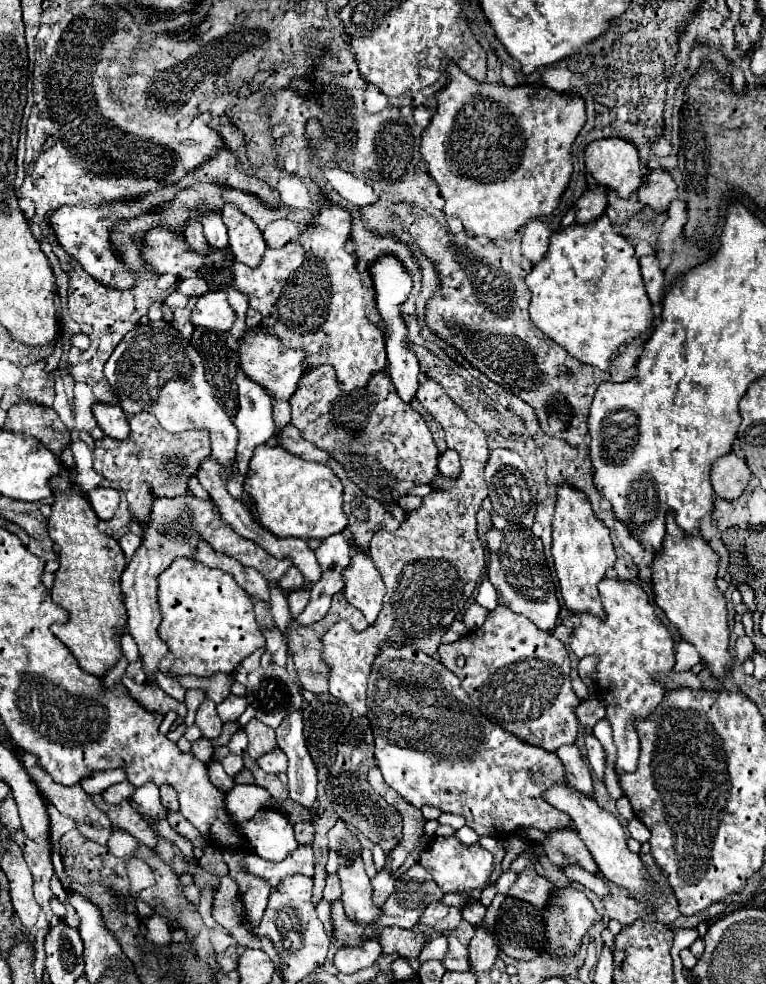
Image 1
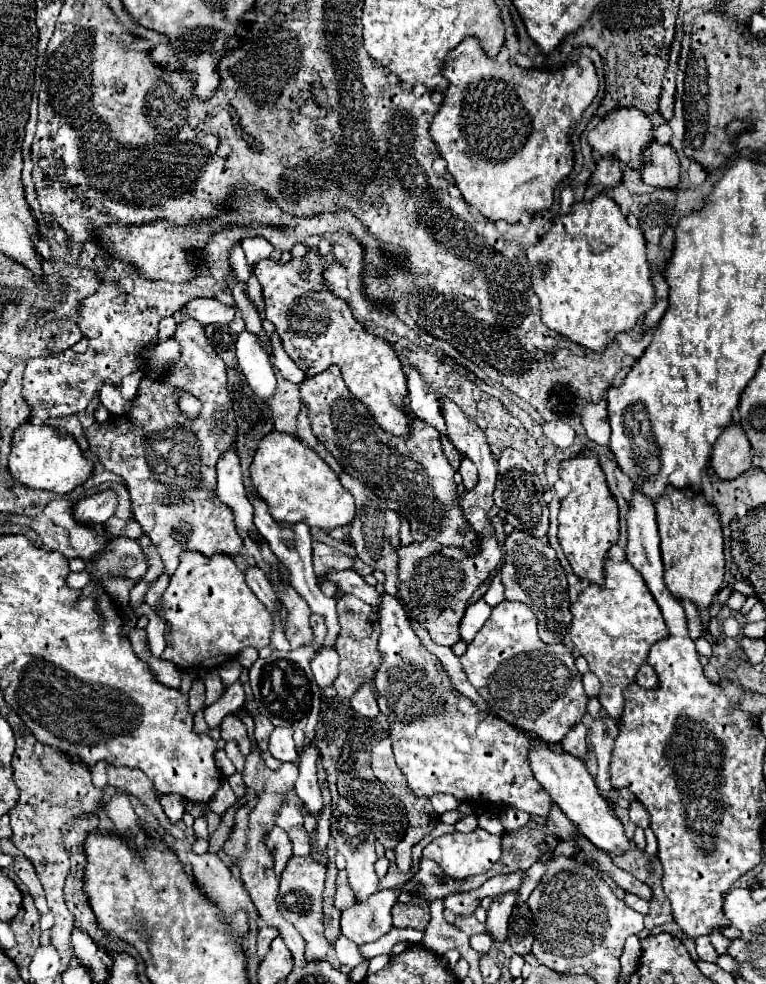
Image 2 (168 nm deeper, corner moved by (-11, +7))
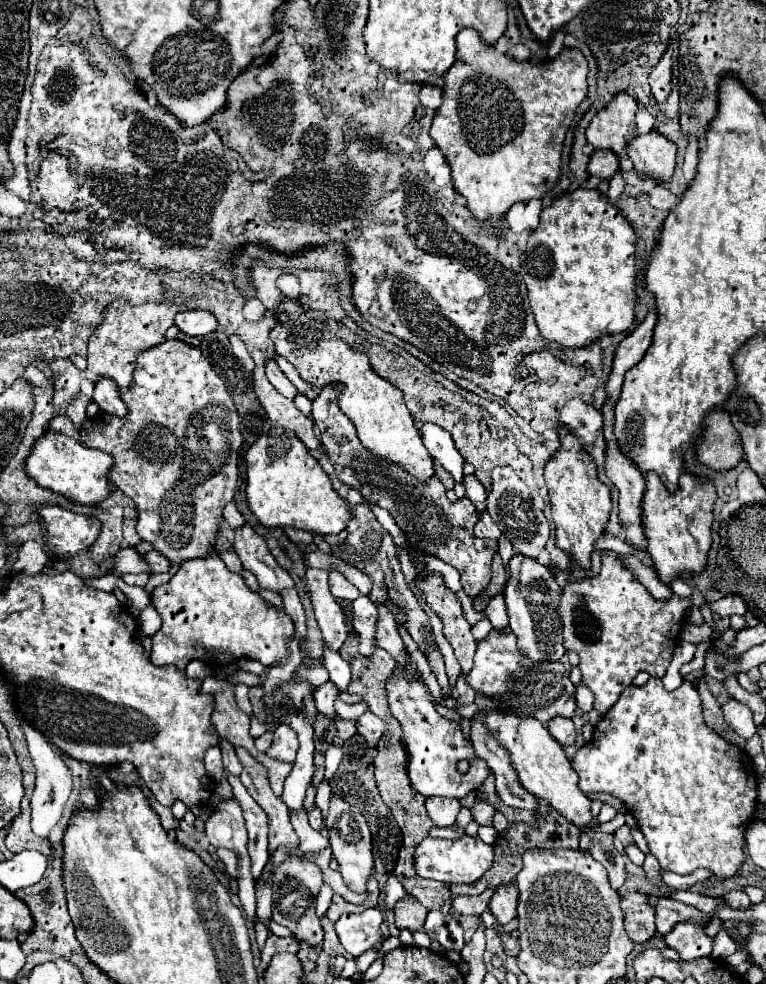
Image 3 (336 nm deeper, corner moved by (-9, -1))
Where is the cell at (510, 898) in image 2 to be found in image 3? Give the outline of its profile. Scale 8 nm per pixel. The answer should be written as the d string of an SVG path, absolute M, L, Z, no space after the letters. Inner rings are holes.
M500 885L490 899L490 913L500 925L506 925L510 919L516 917L516 903L518 903L516 887Z

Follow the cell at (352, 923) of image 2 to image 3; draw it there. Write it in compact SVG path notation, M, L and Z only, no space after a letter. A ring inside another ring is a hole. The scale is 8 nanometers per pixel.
M366 909L362 913L344 913L336 923L336 933L340 937L342 947L352 955L360 957L364 951L372 949L382 937L382 911L380 909Z

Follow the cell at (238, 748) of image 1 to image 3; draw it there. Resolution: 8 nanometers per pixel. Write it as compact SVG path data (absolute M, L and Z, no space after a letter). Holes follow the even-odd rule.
M219 746L209 748L204 756L205 768L208 776L218 783L225 775L224 766L222 763L222 753Z

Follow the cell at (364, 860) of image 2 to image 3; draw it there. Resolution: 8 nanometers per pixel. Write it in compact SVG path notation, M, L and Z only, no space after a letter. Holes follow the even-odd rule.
M332 795L330 813L326 817L326 827L330 835L332 855L338 861L338 871L342 873L344 883L354 893L366 893L366 881L374 869L374 857L372 857L372 835L370 835L364 815L356 807L350 807L344 799Z

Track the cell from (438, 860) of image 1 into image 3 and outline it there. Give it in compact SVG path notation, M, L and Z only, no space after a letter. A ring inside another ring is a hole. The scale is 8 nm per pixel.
M464 835L458 841L426 837L426 841L422 841L416 847L414 857L416 857L416 871L418 871L420 877L442 881L446 885L450 885L450 883L472 885L472 883L476 883L492 867L494 847L486 845L480 837L468 837L468 835Z

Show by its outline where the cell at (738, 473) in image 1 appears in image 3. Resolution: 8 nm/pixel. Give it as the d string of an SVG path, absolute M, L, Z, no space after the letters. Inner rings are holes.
M720 409L708 413L704 419L704 433L700 435L696 453L698 461L712 471L726 473L742 461L742 441L730 421L730 413Z

